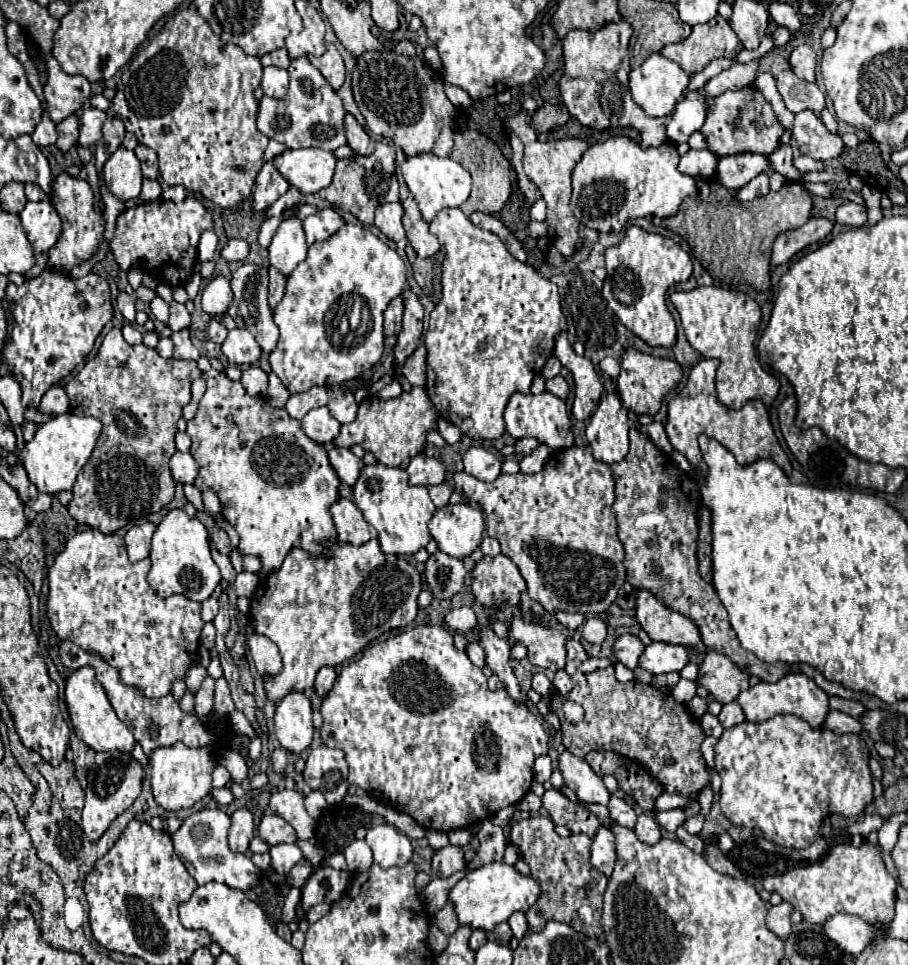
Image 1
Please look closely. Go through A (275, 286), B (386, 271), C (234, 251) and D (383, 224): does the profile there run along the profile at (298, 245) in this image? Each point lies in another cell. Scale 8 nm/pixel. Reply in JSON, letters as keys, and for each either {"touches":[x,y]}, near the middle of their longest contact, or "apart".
{"A":{"touches":[279,270]},"B":{"touches":[300,262]},"C":"apart","D":"apart"}

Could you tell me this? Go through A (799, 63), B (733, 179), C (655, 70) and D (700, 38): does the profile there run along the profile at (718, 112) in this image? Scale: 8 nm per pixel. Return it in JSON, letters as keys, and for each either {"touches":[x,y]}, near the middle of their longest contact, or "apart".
{"A":"apart","B":{"touches":[744,152]},"C":"apart","D":"apart"}

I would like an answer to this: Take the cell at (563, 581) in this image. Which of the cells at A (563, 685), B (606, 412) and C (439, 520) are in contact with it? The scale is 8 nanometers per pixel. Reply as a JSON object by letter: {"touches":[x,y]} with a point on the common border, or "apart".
{"A":"apart","B":{"touches":[594,457]},"C":{"touches":[483,513]}}

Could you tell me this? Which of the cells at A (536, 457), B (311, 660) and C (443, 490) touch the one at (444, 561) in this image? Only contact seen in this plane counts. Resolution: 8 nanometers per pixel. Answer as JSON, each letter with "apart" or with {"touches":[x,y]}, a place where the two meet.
{"A":"apart","B":{"touches":[422,577]},"C":"apart"}

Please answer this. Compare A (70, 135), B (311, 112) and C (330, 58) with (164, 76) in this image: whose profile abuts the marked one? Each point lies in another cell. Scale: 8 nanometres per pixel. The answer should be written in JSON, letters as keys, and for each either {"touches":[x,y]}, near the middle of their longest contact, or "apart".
{"A":"apart","B":{"touches":[256,123]},"C":"apart"}

